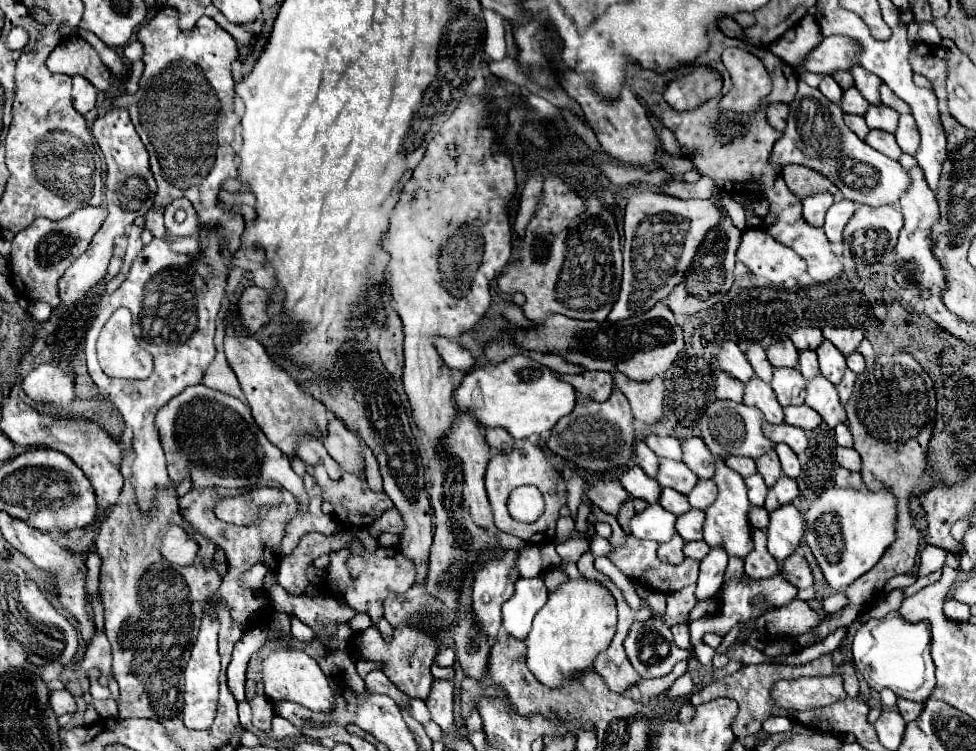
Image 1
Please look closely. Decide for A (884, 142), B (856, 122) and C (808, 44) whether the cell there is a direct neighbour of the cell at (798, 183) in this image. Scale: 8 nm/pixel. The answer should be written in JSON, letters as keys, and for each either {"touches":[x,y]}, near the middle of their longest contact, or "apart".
{"A":"apart","B":"apart","C":"apart"}

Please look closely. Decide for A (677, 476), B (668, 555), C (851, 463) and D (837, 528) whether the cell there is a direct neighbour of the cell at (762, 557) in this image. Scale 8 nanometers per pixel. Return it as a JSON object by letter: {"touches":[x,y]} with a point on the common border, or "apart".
{"A":"apart","B":"apart","C":"apart","D":"apart"}

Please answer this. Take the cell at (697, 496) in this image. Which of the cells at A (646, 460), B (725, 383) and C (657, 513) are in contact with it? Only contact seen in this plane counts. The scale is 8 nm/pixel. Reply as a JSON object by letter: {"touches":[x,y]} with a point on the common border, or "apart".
{"A":"apart","B":"apart","C":"apart"}

